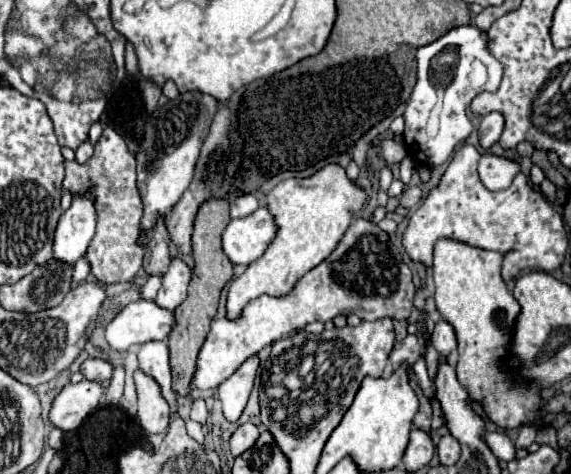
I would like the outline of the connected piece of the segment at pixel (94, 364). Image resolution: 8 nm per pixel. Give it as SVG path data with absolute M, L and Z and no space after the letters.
M85 359L79 367L79 371L83 373L85 379L89 381L97 381L97 383L107 383L111 379L113 367L111 363L107 363L105 359Z

